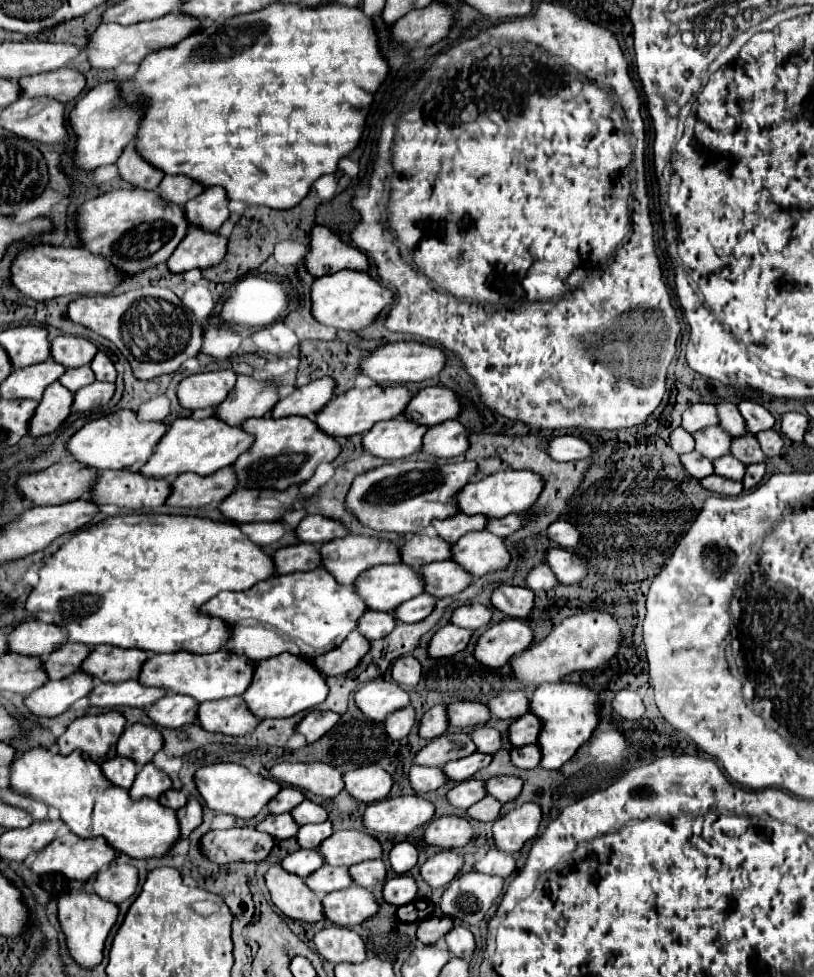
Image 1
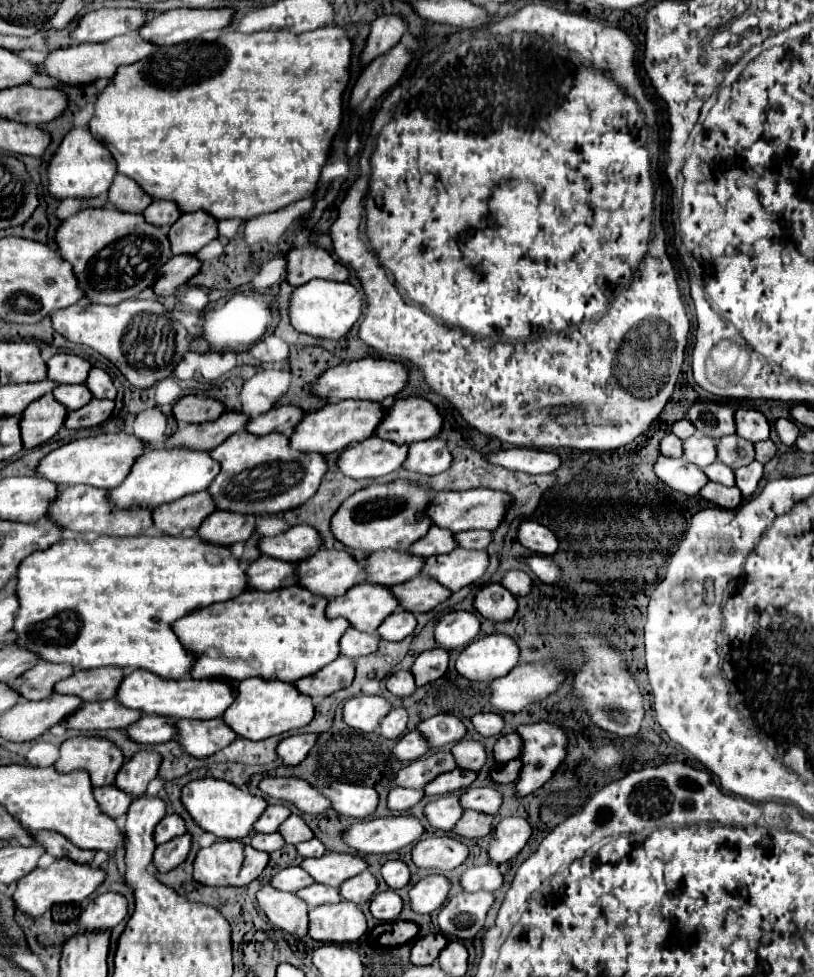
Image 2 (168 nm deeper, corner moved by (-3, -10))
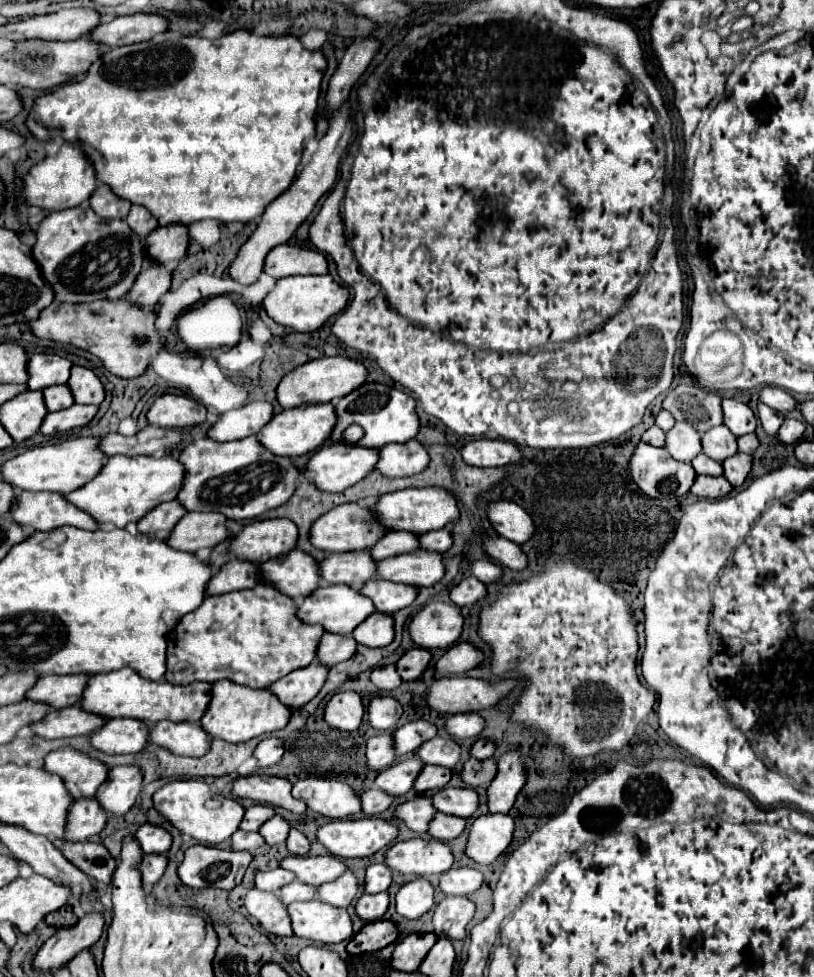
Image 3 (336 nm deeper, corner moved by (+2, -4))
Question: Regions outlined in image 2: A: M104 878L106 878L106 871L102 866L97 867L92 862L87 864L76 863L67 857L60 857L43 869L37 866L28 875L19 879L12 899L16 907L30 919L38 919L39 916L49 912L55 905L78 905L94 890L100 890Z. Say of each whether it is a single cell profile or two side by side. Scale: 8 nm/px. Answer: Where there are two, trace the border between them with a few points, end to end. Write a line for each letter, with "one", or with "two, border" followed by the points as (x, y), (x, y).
A: one

